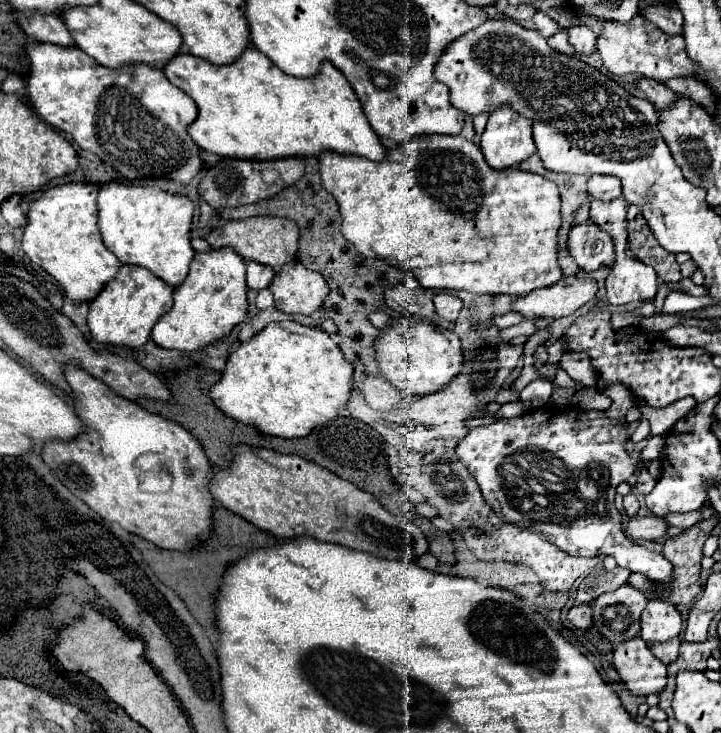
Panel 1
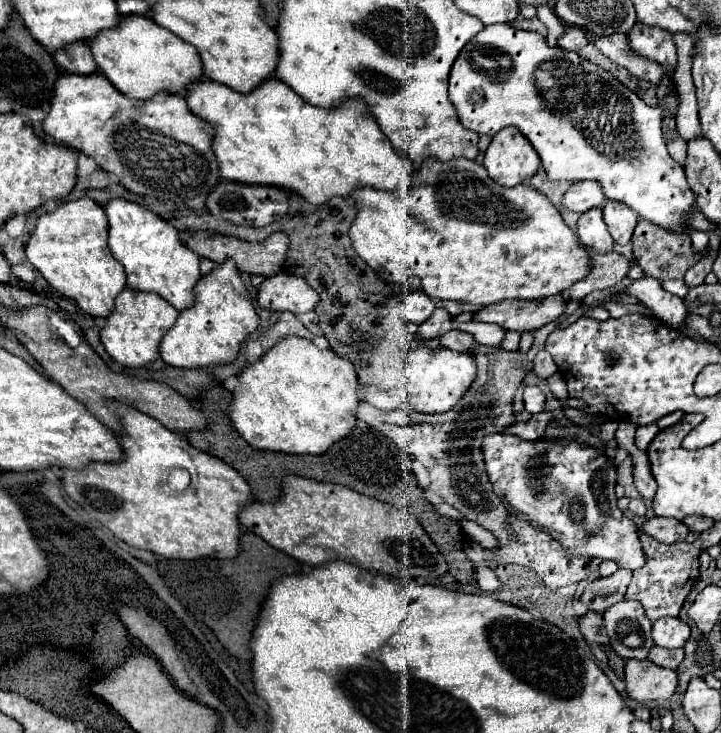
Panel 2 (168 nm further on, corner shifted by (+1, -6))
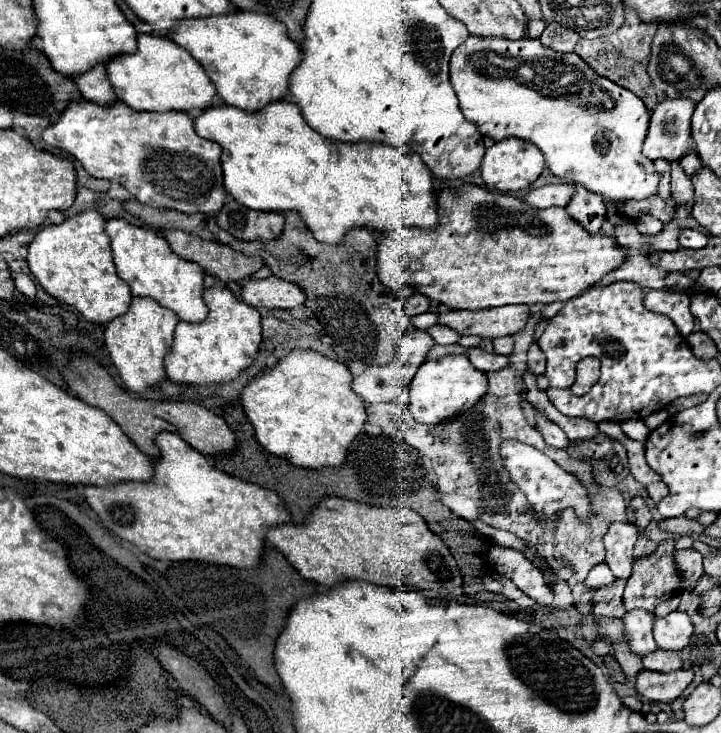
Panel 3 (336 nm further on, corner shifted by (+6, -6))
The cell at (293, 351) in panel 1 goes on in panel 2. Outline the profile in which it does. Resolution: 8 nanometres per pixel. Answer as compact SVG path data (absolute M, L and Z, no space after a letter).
M289 336L275 344L259 362L251 364L239 374L239 386L233 392L233 402L229 418L239 434L255 448L283 452L283 454L325 454L335 442L345 438L357 418L355 410L359 406L359 382L355 368L349 360L337 356L331 350L319 350L311 340Z

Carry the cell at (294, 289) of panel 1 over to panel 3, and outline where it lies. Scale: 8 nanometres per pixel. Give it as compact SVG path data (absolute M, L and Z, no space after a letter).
M268 276L264 280L250 280L248 284L244 284L242 300L254 308L290 310L304 304L306 296L296 282Z

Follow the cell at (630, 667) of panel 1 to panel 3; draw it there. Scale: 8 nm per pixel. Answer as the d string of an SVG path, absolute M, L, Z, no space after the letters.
M642 670L636 676L636 690L644 700L650 702L672 702L676 700L686 686L692 682L692 670L676 670L676 672L652 672Z

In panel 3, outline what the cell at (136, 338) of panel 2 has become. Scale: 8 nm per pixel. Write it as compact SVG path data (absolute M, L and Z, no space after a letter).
M134 296L128 306L128 314L114 318L112 322L108 322L104 326L106 348L128 390L144 392L148 386L166 378L162 360L172 346L172 336L174 336L176 324L178 324L178 316L172 314L172 310L160 306L152 298Z

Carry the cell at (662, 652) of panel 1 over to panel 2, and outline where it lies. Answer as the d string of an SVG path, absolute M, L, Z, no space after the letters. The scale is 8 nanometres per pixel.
M653 646L647 658L661 668L677 670L677 666L683 662L683 650L681 648L679 650L667 650L667 648L661 648L661 646Z

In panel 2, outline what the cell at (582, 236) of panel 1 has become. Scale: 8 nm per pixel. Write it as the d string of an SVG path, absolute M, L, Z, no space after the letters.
M601 208L587 210L585 214L579 216L577 236L579 236L581 244L585 244L585 246L589 246L589 248L593 248L597 252L607 252L607 250L613 248L613 238L607 232Z

